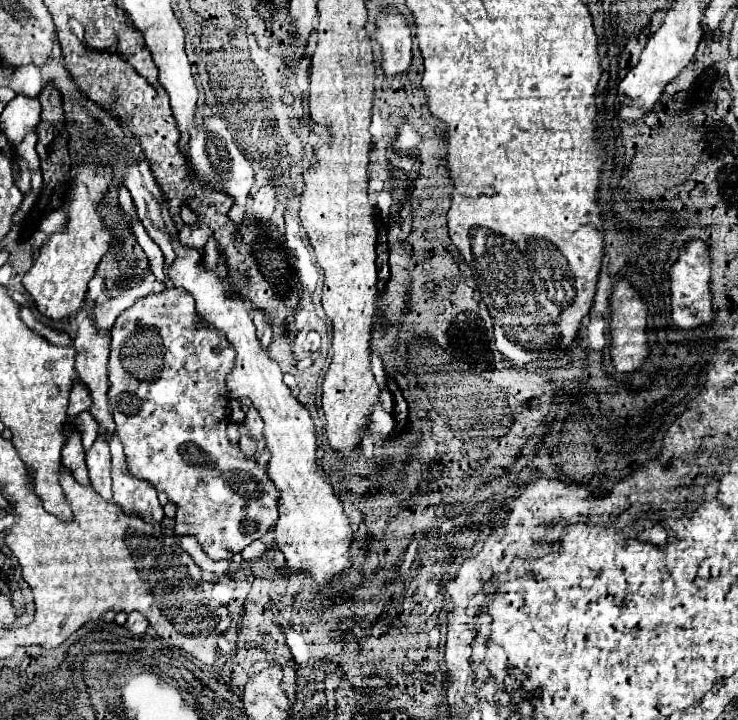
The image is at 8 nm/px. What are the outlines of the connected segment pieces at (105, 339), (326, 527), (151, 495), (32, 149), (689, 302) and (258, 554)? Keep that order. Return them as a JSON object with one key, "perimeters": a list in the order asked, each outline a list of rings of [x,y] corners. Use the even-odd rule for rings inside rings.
{"perimeters":[[[[77,312],[75,320],[79,322],[79,334],[77,338],[73,340],[73,348],[77,350],[77,362],[75,362],[75,370],[81,378],[81,382],[89,388],[91,392],[91,398],[93,398],[93,406],[89,408],[91,416],[97,420],[99,424],[99,434],[105,432],[105,438],[109,442],[111,434],[115,432],[115,422],[109,414],[109,406],[107,406],[107,358],[109,358],[109,334],[101,332],[95,328],[93,320],[91,320],[91,314],[83,314],[83,312]]],[[[177,236],[171,238],[171,244],[177,252],[177,260],[167,270],[169,278],[177,288],[185,288],[195,298],[199,316],[207,324],[225,332],[229,344],[237,352],[235,368],[227,374],[229,396],[249,396],[265,422],[263,434],[267,440],[267,448],[271,450],[267,470],[275,486],[281,490],[281,516],[273,530],[273,544],[283,552],[289,572],[309,574],[315,582],[315,588],[321,592],[329,588],[335,578],[351,566],[349,558],[353,530],[331,482],[319,476],[319,464],[315,458],[315,422],[309,416],[307,408],[297,402],[291,390],[283,384],[283,372],[279,364],[271,360],[265,350],[261,350],[255,336],[255,324],[249,318],[249,306],[241,298],[231,294],[233,284],[229,280],[225,256],[221,250],[217,250],[217,242],[209,238],[205,254],[183,246]]],[[[113,434],[109,446],[111,446],[111,462],[113,462],[113,470],[111,470],[113,502],[117,506],[121,506],[121,510],[129,516],[161,522],[163,508],[157,500],[157,492],[153,490],[151,484],[131,478],[131,474],[127,470],[123,446],[121,446],[117,434]]],[[[32,131],[27,134],[19,146],[17,146],[17,152],[27,160],[27,164],[29,164],[29,170],[31,170],[31,172],[35,172],[35,170],[39,168],[39,156],[37,156],[36,152],[37,141],[37,134],[35,131]]],[[[691,240],[681,252],[679,260],[671,268],[671,304],[673,304],[673,320],[679,328],[695,328],[701,322],[710,322],[717,316],[713,306],[713,294],[709,290],[711,280],[711,260],[705,242]]],[[[257,540],[257,542],[253,542],[253,544],[249,544],[243,552],[241,552],[241,556],[243,556],[243,560],[259,560],[259,558],[263,558],[265,556],[265,552],[267,552],[267,546],[261,542],[261,540]]]]}

